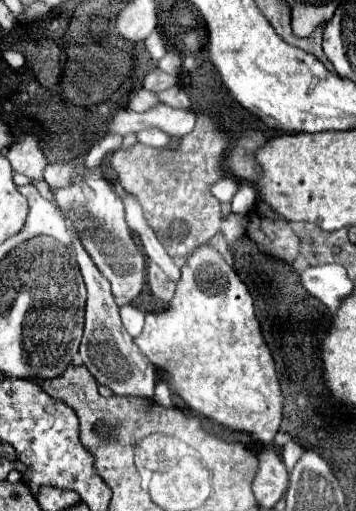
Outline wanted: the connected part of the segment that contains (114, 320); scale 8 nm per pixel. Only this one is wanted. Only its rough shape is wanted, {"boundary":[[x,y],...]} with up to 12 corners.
{"boundary":[[74,237],[86,283],[80,355],[122,397],[154,397],[156,369],[120,321],[110,283]]}

